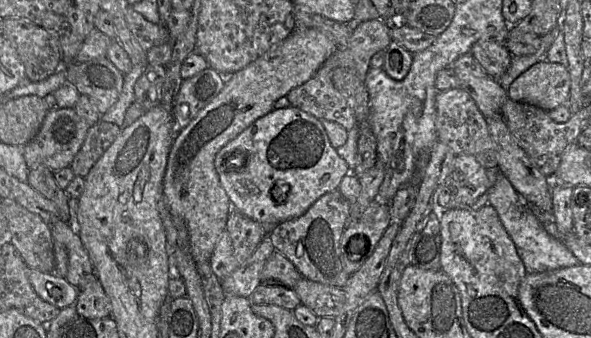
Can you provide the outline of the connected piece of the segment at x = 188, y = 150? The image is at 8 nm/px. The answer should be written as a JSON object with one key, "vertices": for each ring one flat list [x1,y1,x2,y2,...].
{"vertices":[[294,28,291,35,266,54,225,77,220,93,176,134,168,154,162,192,172,215,181,217,186,224,196,264,210,261,233,208,214,166,217,152,258,118,272,111,279,98,314,77,335,50,335,42,320,30]]}

